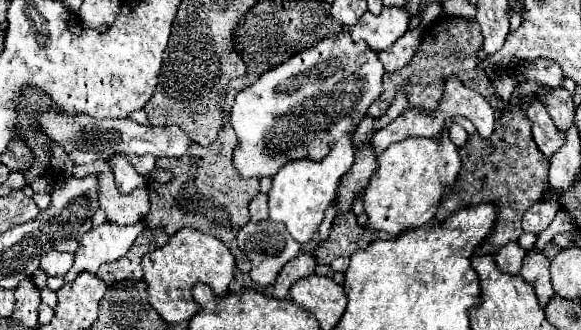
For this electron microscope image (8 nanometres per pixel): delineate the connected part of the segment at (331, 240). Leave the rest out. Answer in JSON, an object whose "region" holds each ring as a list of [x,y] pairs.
{"region":[[[349,209],[339,215],[329,231],[325,241],[317,243],[317,263],[331,263],[337,257],[349,257],[361,247],[367,247],[375,239],[387,239],[389,233],[375,231],[357,223],[357,215]]]}

